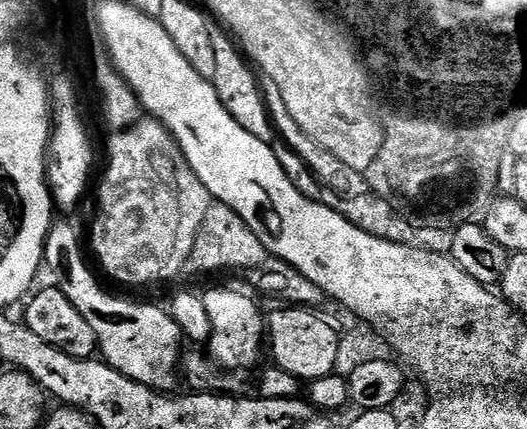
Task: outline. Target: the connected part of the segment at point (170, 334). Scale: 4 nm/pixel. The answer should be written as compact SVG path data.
M59 217L51 224L51 232L47 234L45 263L56 275L57 286L77 305L81 317L93 325L93 333L97 333L99 353L103 361L111 368L117 369L123 376L144 384L156 391L174 392L179 382L179 339L181 332L175 320L166 310L154 307L151 303L134 303L131 299L122 299L119 295L110 295L95 280L93 272L87 268L83 260L83 251L79 248L79 235L70 223L70 218Z

